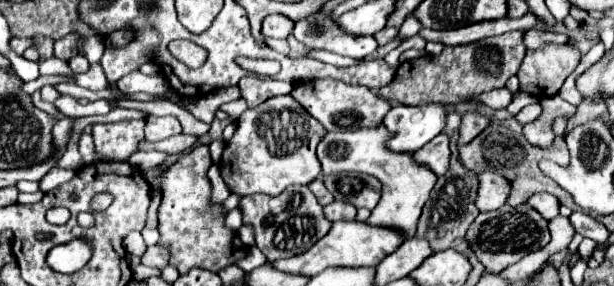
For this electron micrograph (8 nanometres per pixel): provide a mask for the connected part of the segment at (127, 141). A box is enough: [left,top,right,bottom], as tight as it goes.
[92,121,144,161]

